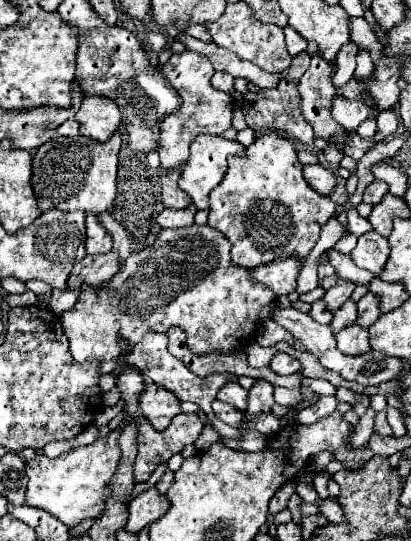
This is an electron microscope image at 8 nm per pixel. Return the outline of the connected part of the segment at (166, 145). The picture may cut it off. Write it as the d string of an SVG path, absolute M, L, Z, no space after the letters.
M185 50L181 54L173 54L163 64L163 76L171 82L171 86L179 92L183 104L179 110L171 112L161 122L161 138L159 138L159 154L161 154L161 166L171 170L183 166L187 160L187 150L191 138L199 134L223 134L227 128L231 128L231 112L233 112L233 98L217 88L211 86L211 76L215 74L211 62L199 54Z

